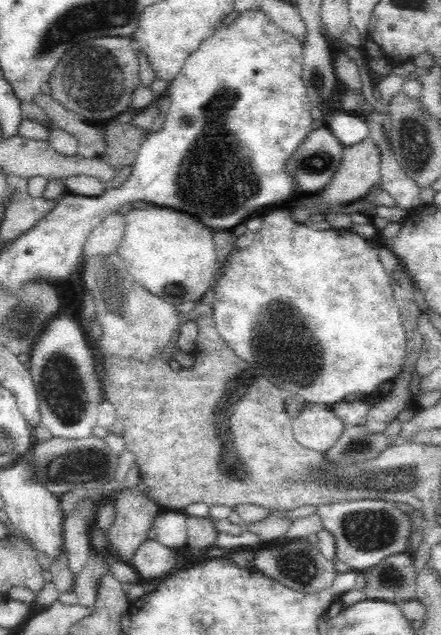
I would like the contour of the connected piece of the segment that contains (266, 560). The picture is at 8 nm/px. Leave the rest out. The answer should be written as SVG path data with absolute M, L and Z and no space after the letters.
M298 538L276 547L257 550L254 562L256 569L263 574L278 580L286 587L301 592L314 593L330 587L337 575L334 561L326 558L320 552L316 542L307 538Z

